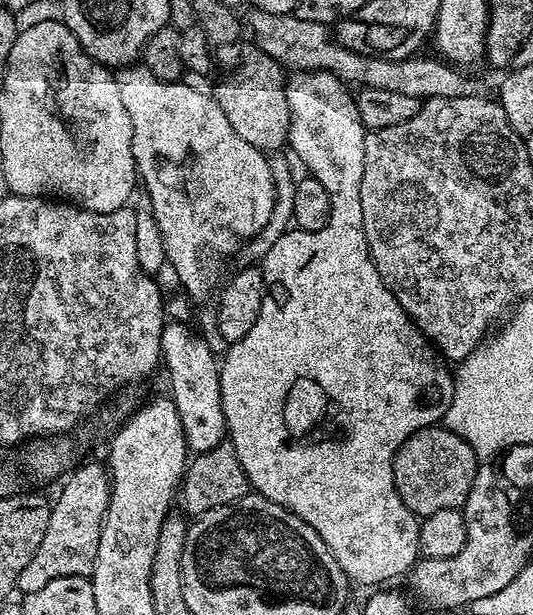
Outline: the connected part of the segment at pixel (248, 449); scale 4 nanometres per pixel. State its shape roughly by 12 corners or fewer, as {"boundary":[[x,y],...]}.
{"boundary":[[286,81],[324,230],[261,257],[228,443],[347,581],[418,563],[394,455],[447,361],[384,286],[355,93]]}

